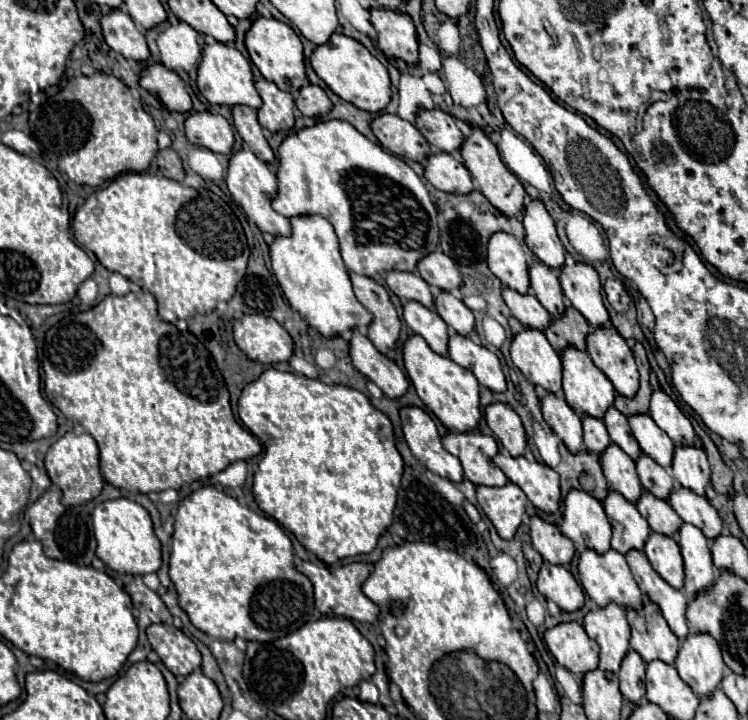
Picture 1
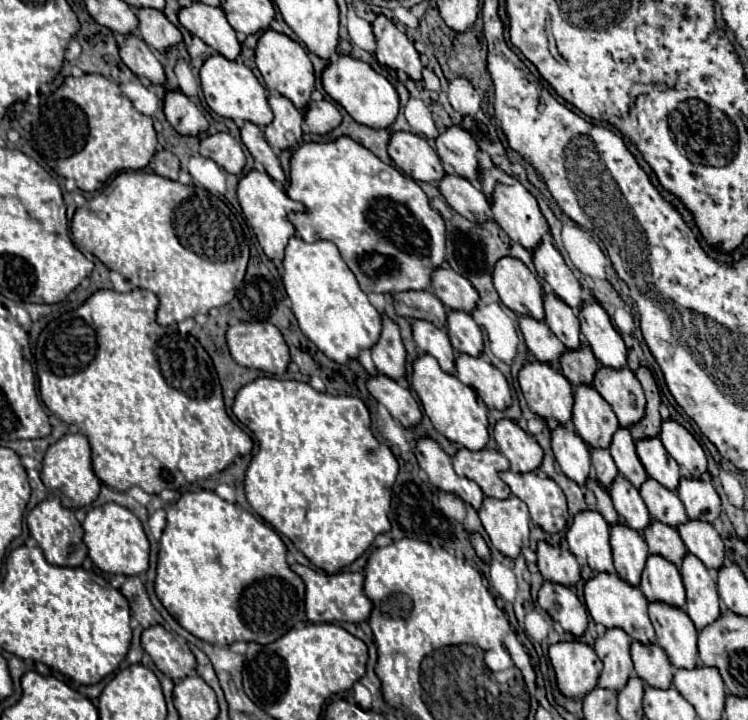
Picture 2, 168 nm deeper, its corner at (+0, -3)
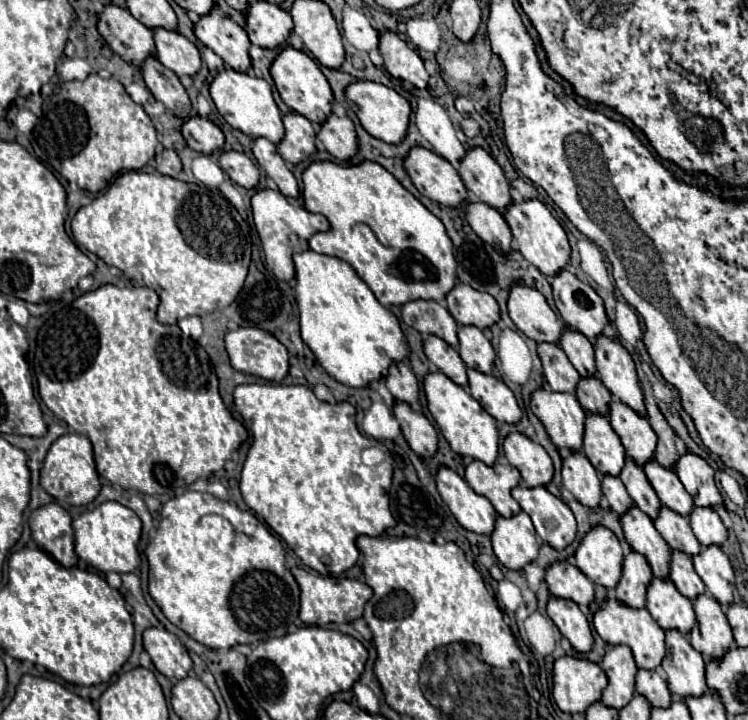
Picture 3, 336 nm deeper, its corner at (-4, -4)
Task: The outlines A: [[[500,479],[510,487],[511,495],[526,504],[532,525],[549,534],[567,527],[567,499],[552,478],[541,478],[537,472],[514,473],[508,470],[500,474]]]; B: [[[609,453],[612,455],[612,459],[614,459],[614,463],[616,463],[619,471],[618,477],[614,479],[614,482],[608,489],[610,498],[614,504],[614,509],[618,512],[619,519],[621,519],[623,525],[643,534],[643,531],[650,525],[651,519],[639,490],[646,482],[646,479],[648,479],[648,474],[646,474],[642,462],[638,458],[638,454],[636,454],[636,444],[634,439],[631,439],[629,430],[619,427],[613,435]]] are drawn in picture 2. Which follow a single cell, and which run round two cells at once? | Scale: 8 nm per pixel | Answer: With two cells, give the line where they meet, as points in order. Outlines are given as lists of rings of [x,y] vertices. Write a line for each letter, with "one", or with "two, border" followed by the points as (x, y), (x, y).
A: one
B: two, border (619, 474), (629, 481), (638, 490)

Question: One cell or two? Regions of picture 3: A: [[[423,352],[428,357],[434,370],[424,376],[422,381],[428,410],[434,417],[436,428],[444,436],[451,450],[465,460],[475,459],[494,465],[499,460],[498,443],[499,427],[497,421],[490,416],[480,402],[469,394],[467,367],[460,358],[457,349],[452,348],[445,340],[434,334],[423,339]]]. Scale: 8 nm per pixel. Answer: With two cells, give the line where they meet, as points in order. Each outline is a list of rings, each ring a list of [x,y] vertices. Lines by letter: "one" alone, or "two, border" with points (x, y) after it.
A: two, border (434, 370), (443, 372), (454, 382), (466, 389)

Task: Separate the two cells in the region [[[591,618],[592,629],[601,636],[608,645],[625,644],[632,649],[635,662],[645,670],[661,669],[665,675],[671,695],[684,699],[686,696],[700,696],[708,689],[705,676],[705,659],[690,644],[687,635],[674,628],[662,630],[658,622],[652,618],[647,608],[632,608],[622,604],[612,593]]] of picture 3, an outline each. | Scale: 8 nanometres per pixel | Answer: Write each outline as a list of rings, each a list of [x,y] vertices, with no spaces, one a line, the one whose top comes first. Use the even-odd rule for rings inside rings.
[[[612,593],[608,594],[606,601],[591,618],[592,629],[601,636],[608,645],[625,644],[632,649],[635,662],[639,668],[645,670],[659,669],[666,652],[665,630],[652,618],[647,608],[632,608],[622,604]]]
[[[674,628],[665,631],[666,652],[661,663],[661,671],[665,675],[671,695],[684,699],[686,696],[700,696],[708,689],[705,676],[705,659],[702,654],[690,644],[687,635]]]

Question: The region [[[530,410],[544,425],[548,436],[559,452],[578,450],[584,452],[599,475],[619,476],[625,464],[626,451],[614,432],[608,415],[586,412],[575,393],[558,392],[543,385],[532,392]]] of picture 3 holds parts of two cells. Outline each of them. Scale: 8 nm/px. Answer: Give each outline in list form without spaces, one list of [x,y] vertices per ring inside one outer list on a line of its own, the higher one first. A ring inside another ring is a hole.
[[[543,385],[532,392],[530,410],[544,425],[559,452],[581,451],[586,411],[575,393],[558,392]]]
[[[593,412],[586,413],[581,452],[599,475],[619,476],[627,456],[618,434],[610,425],[609,416]]]

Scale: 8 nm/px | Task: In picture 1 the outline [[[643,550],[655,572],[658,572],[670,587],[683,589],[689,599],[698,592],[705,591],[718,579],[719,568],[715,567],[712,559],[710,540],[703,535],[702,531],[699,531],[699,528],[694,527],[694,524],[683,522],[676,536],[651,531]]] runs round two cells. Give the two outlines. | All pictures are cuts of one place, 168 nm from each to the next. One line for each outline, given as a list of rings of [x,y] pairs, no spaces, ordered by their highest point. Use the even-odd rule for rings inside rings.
[[[683,522],[676,533],[682,551],[685,595],[691,599],[718,579],[719,568],[712,559],[710,540],[694,524]]]
[[[651,531],[643,550],[655,572],[658,572],[659,576],[670,584],[670,587],[683,589],[685,573],[682,551],[676,536]]]

